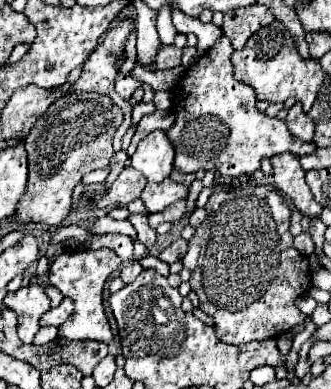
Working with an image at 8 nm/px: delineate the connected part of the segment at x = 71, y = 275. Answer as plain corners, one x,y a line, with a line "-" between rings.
102,247
98,251
62,251
48,259
48,279
50,285
58,287
64,297
70,297
74,301
74,313
72,317
60,327
60,337
66,339
94,339
108,343
112,339
112,331
108,325
108,319
104,315
102,307
102,289
106,279
120,267
120,257
114,253
114,249

